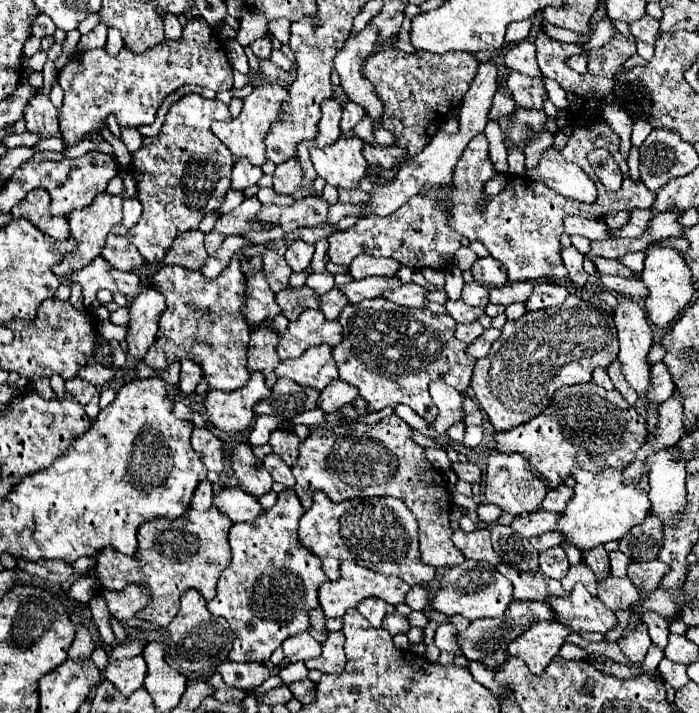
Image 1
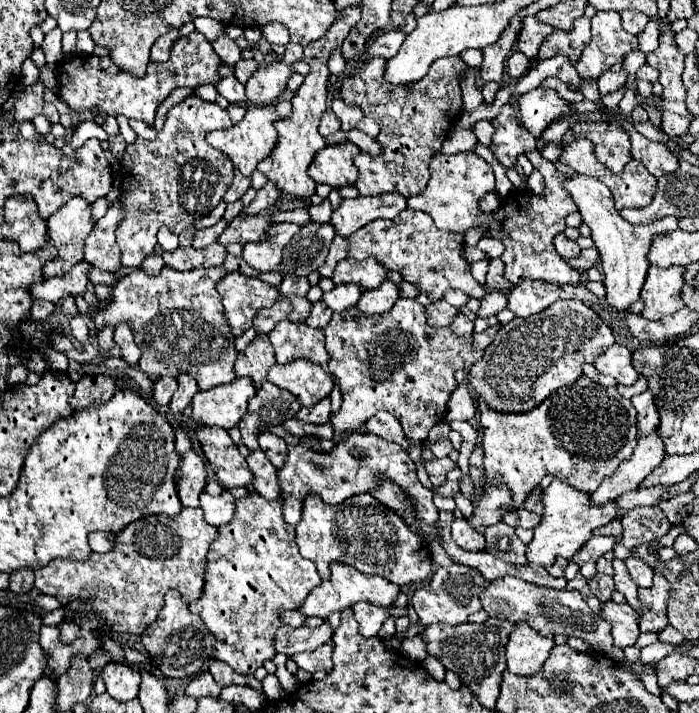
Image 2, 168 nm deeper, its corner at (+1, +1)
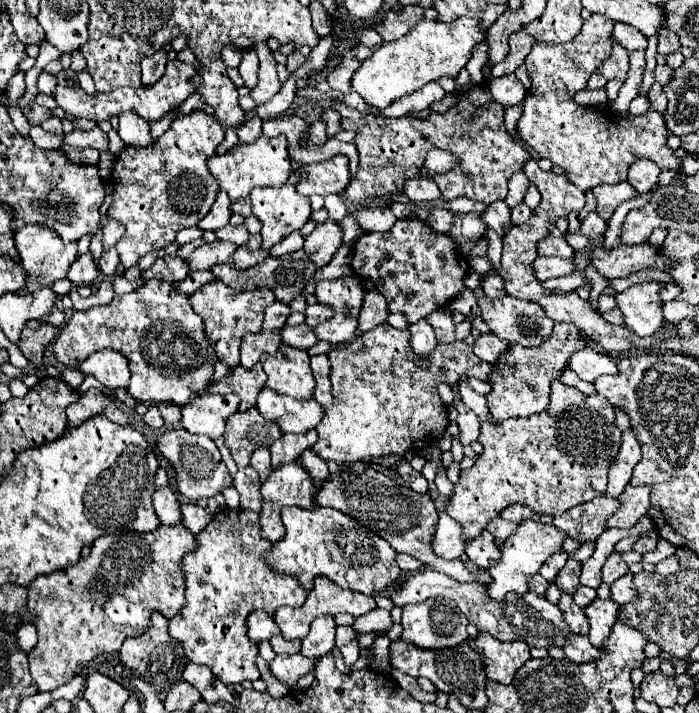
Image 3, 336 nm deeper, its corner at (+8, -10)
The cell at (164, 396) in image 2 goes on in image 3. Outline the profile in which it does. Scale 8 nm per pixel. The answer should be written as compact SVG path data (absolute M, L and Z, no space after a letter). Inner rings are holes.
M155 404L149 406L149 410L147 410L147 414L143 416L143 420L145 420L145 424L147 424L149 428L155 428L155 430L159 430L159 428L165 426L165 422L161 420L161 414L157 412L157 406L155 406Z

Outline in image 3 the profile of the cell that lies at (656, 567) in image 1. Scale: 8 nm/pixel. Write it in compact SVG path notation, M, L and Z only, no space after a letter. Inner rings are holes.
M625 574L611 584L611 600L617 602L619 606L633 600L635 594L637 592L633 592L633 576L631 574Z

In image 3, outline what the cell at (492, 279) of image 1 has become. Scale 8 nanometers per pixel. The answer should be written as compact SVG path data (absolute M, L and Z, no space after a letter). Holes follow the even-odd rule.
M487 274L483 278L483 292L489 296L489 298L501 298L505 296L505 286L503 286L503 278L499 274Z

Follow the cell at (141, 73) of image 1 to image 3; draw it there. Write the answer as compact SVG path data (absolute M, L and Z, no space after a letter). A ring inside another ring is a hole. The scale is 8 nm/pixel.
M171 60L171 62L167 62L165 74L157 80L157 84L153 84L149 88L137 88L137 90L135 88L117 88L109 94L89 96L81 88L67 88L67 86L57 84L53 98L55 98L57 106L61 106L65 110L65 114L73 116L73 118L79 116L79 118L103 122L103 120L109 120L111 116L119 116L121 112L131 110L131 112L137 112L139 116L143 116L147 122L155 122L155 120L161 120L167 112L171 112L177 104L181 104L189 94L193 94L193 88L197 88L197 84L199 84L199 72L191 64Z

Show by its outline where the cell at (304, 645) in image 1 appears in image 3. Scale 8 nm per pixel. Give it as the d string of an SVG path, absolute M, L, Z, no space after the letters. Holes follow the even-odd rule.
M319 616L313 620L311 632L301 642L301 654L307 658L321 658L335 646L335 618Z

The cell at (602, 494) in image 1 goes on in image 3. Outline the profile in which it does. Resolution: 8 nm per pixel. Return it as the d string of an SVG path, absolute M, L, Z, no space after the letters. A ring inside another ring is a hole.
M533 520L519 522L517 530L499 548L501 550L499 562L487 570L491 576L491 582L487 586L489 598L499 602L509 592L517 592L517 594L527 592L527 580L539 572L541 564L549 558L549 554L555 554L561 550L563 540L565 540L565 534L557 532L557 528L553 528L553 524L543 524L543 522L533 522Z

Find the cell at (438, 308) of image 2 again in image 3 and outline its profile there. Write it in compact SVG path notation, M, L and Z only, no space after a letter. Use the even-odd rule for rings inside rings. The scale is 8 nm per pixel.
M419 320L417 324L409 326L411 332L411 348L415 354L419 356L427 356L433 352L433 348L437 346L437 338L433 328L429 326L427 320Z

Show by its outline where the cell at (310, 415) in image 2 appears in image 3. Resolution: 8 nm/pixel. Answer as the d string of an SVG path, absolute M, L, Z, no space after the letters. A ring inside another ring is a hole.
M309 430L305 434L289 434L289 436L281 436L271 448L271 466L279 468L281 464L287 462L297 462L299 454L307 448L311 448L317 442L317 432Z

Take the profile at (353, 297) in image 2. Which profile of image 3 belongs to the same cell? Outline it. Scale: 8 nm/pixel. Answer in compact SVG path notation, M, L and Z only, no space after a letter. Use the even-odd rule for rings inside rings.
M313 304L313 306L307 306L305 310L305 324L309 324L311 328L315 328L317 324L325 322L329 316L333 316L329 312L329 308L325 308L323 304Z

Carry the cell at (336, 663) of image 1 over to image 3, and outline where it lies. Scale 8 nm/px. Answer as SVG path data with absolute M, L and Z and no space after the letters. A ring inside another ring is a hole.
M293 654L293 656L275 656L271 662L269 662L269 670L271 674L281 682L285 684L287 688L293 688L299 678L303 678L307 672L311 672L315 666L313 660L301 656L301 654Z

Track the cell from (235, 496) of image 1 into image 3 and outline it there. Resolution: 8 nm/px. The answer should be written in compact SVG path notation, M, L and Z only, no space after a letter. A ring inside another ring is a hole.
M183 504L181 506L181 514L183 514L181 524L193 534L201 532L201 528L205 528L209 524L209 520L213 518L213 514L209 510L199 508L197 504Z

